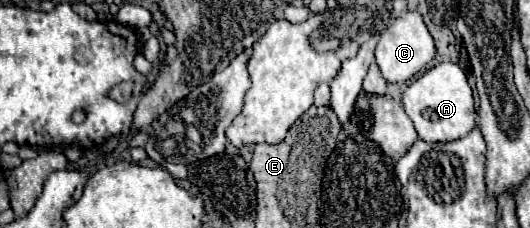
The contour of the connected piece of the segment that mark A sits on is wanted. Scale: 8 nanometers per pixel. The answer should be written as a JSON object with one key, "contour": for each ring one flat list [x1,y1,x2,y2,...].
{"contour":[[440,62,438,66,430,68,424,76,414,80,414,84,406,88,402,96,402,104,406,114,414,122,418,136,430,144,464,138,470,130,476,128,472,88,466,80,464,70,454,62]]}

